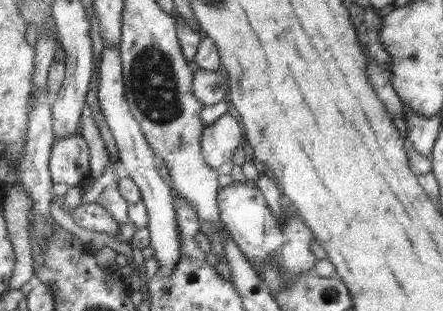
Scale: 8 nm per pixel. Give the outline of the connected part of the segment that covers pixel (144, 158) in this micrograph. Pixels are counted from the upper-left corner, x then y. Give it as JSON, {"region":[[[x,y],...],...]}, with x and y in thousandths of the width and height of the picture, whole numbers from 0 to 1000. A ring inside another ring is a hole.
{"region":[[[235,138],[228,174],[223,222],[223,338],[237,370],[239,395],[264,453],[266,511],[278,527],[287,563],[312,592],[318,608],[323,650],[332,659],[339,711],[341,791],[352,804],[350,833],[361,862],[352,878],[377,894],[395,875],[404,849],[411,794],[411,746],[404,740],[400,678],[395,669],[393,617],[366,547],[361,511],[348,492],[330,431],[318,412],[316,392],[307,389],[284,312],[282,248],[278,244],[278,190],[273,161]]]}

